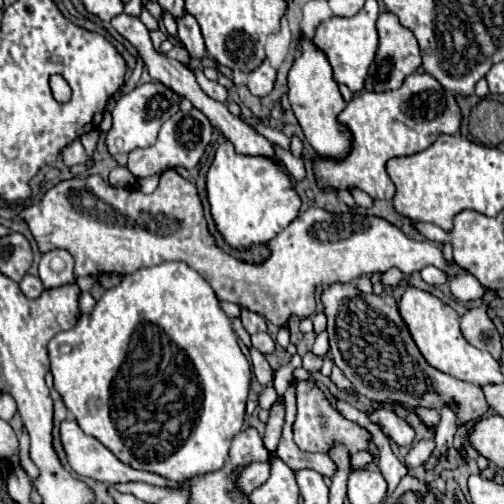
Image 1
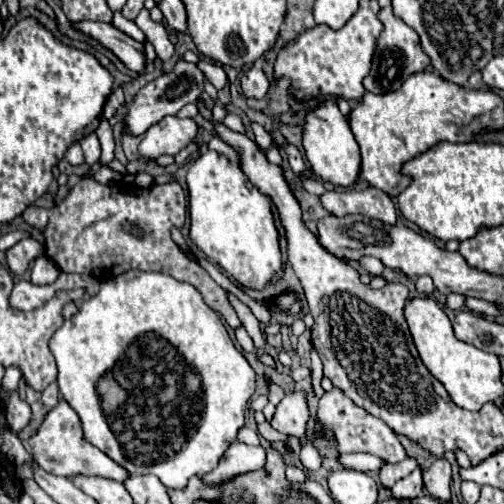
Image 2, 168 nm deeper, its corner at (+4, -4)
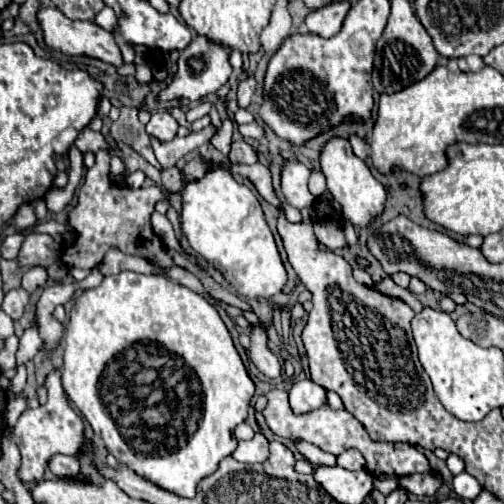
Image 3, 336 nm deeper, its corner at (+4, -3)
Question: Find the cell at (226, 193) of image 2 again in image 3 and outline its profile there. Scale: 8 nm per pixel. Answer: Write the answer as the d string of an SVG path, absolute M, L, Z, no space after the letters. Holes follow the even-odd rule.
M210 164L200 182L188 182L182 192L182 232L192 250L206 262L216 264L230 286L246 298L272 298L286 284L286 270L280 260L274 236L264 220L256 194L234 180L224 166Z

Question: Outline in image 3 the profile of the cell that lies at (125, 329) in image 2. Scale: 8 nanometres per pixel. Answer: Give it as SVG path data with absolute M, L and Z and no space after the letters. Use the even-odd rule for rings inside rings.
M120 272L120 274L116 274L116 276L106 276L106 278L102 280L102 284L100 284L100 286L90 288L90 290L84 290L84 292L82 292L82 296L78 296L78 298L76 298L76 302L74 302L74 306L72 306L72 310L70 310L70 324L68 324L68 328L66 328L66 336L64 336L62 386L64 386L66 394L68 394L68 398L70 398L70 402L72 402L72 404L82 412L82 416L88 420L88 424L94 428L94 432L102 436L102 440L104 440L104 444L106 444L106 448L108 448L108 452L110 452L112 456L116 456L122 464L126 464L130 470L134 470L134 472L136 472L136 474L140 474L142 478L146 478L146 480L150 480L150 482L158 484L158 486L160 486L160 488L164 488L164 490L170 490L170 492L174 492L174 494L178 494L178 496L186 496L186 498L192 498L192 496L196 494L196 484L198 484L204 476L210 476L210 474L218 468L218 462L220 462L222 458L230 456L230 454L236 450L236 438L232 436L232 430L234 430L240 422L244 422L244 420L246 420L248 406L250 406L250 400L252 400L252 396L254 396L254 382L250 380L248 370L244 368L244 362L242 362L242 358L240 358L238 350L234 348L234 342L232 342L232 338L230 338L230 332L228 332L226 324L222 322L220 314L216 312L214 304L210 304L206 298L202 298L202 296L194 294L192 290L188 290L188 288L186 288L186 286L182 286L182 284L172 282L170 278L166 278L166 276L162 276L162 274L136 274L136 272Z

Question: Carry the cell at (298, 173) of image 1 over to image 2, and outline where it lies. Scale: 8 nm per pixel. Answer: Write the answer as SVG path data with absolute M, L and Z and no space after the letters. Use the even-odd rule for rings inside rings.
M252 123L252 131L254 131L254 141L262 149L270 149L272 147L272 137L266 133L266 129L260 123Z

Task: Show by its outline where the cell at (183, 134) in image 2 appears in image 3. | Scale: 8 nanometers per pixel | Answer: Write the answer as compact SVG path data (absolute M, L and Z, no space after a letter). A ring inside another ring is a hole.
M154 112L150 122L146 124L146 132L160 142L170 142L178 132L178 122L170 112Z

